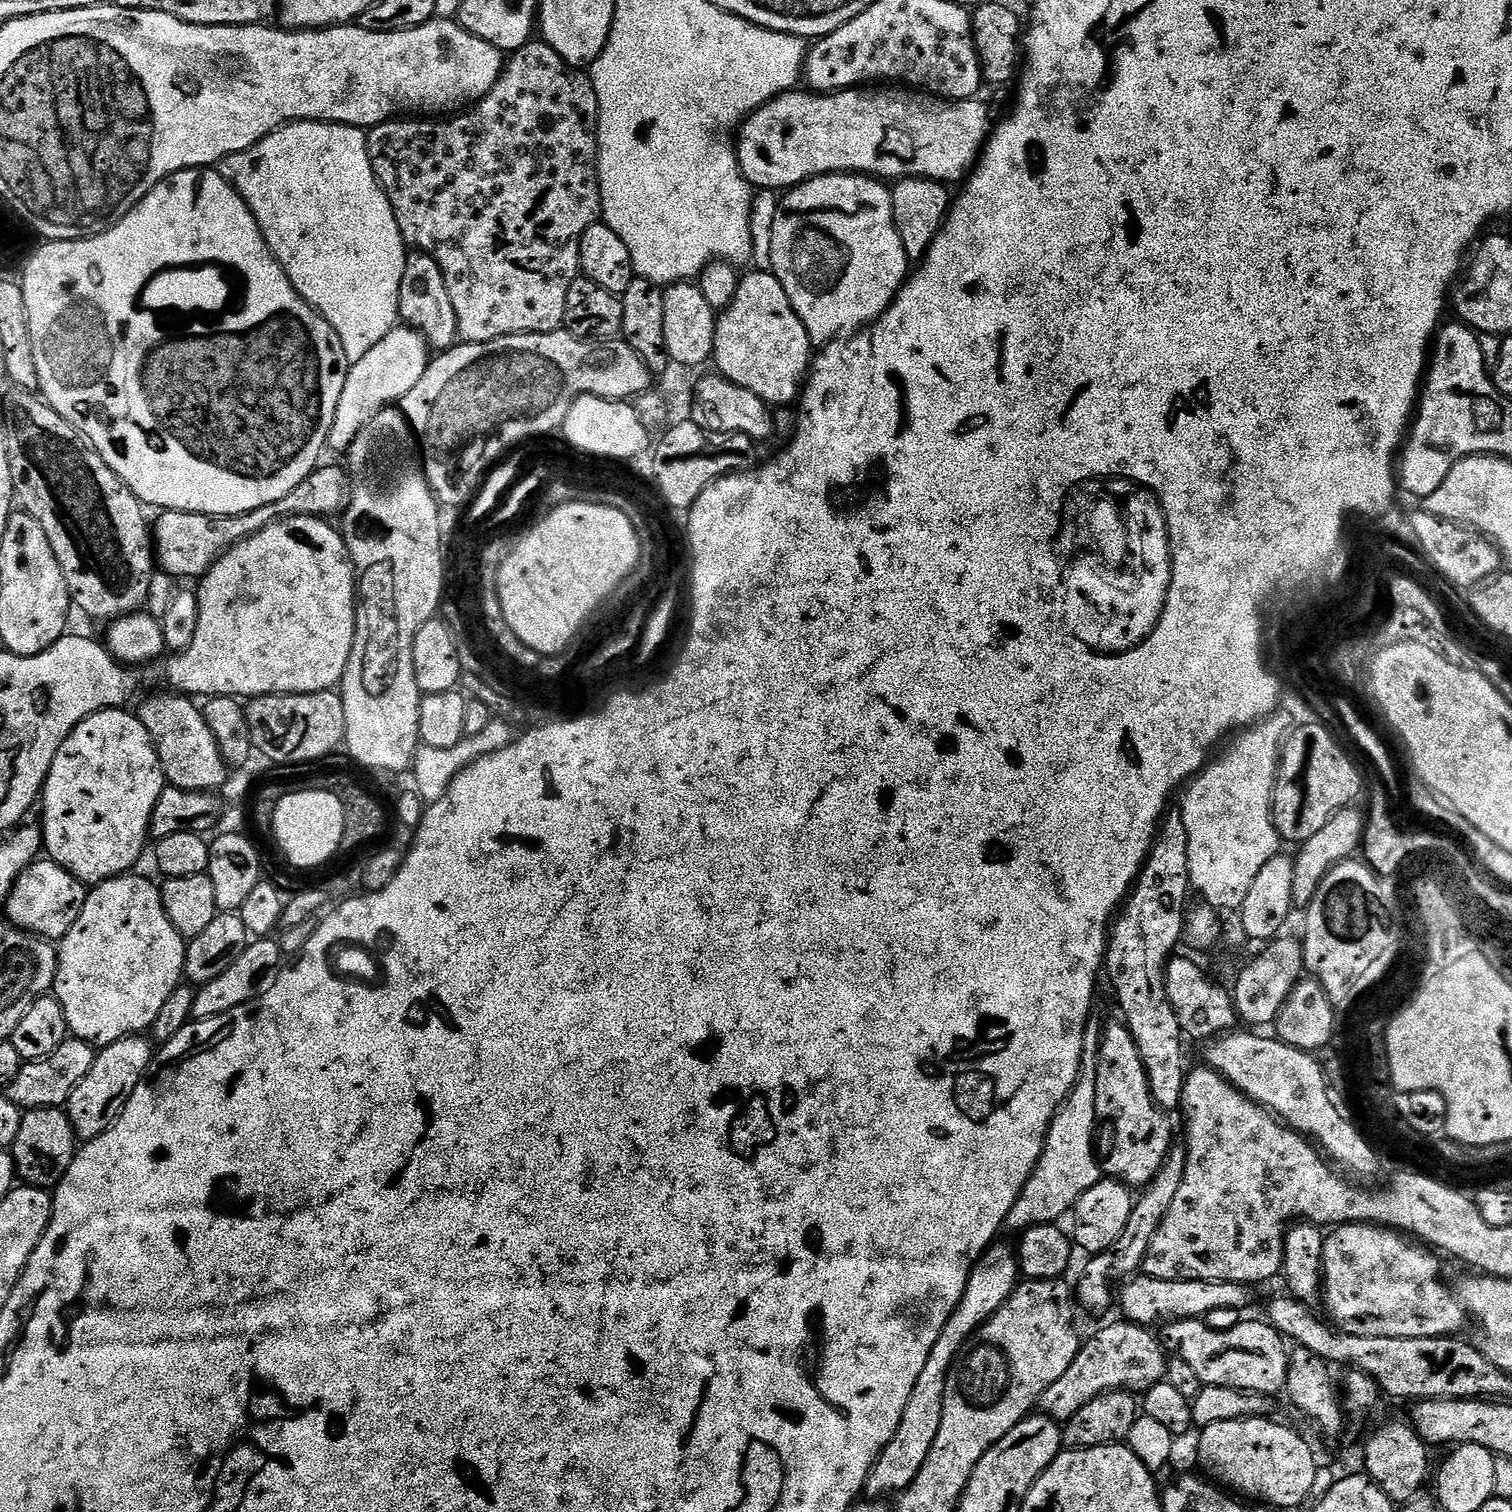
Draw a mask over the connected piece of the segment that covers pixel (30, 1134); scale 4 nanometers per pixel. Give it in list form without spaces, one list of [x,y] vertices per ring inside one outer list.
[[[63,1107],[29,1108],[21,1115],[18,1138],[14,1138],[10,1155],[17,1177],[25,1185],[52,1190],[62,1182],[66,1170],[70,1170],[77,1151],[78,1137]]]

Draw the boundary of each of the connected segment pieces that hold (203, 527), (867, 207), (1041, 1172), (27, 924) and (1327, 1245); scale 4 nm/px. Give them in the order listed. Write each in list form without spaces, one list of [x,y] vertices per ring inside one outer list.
[[[317,467],[286,498],[278,498],[278,502],[270,502],[258,510],[250,510],[233,516],[207,516],[197,512],[161,511],[154,520],[154,560],[168,576],[196,576],[202,578],[214,566],[219,556],[231,550],[236,543],[247,536],[266,530],[275,520],[285,520],[288,516],[318,516],[332,518],[332,515],[343,513],[349,489],[346,487],[346,472],[343,467]]]
[[[831,172],[828,176],[814,176],[804,184],[787,189],[783,193],[780,205],[772,216],[772,237],[768,240],[768,256],[772,259],[770,271],[772,275],[782,282],[782,290],[786,290],[786,298],[790,298],[790,306],[794,306],[794,314],[806,326],[808,337],[813,345],[823,346],[831,344],[833,340],[845,334],[855,333],[857,330],[869,325],[874,320],[879,320],[880,315],[891,306],[895,300],[900,285],[904,283],[910,272],[910,261],[906,250],[902,246],[902,238],[898,238],[898,230],[894,226],[894,206],[892,205],[891,187],[883,180],[874,176],[865,176],[858,172]]]
[[[1084,1074],[1076,1081],[1072,1093],[1068,1095],[1068,1099],[1064,1101],[1064,1105],[1052,1120],[1048,1135],[1044,1137],[1044,1149],[1040,1155],[1040,1161],[1036,1163],[1032,1177],[1026,1182],[1018,1202],[1014,1202],[1014,1206],[1006,1218],[1004,1228],[1007,1231],[1019,1233],[1033,1224],[1050,1224],[1059,1221],[1059,1216],[1064,1216],[1067,1212],[1069,1215],[1075,1209],[1078,1198],[1082,1198],[1082,1194],[1086,1194],[1086,1190],[1090,1190],[1090,1186],[1094,1186],[1101,1180],[1102,1164],[1098,1156],[1096,1160],[1095,1154],[1092,1153],[1092,1135],[1096,1132],[1096,1124],[1098,1125],[1096,1077],[1092,1074]]]
[[[37,858],[30,867],[22,870],[14,882],[12,893],[8,896],[8,903],[3,905],[2,912],[8,915],[5,916],[7,923],[16,928],[42,936],[49,942],[59,942],[70,930],[70,926],[74,926],[88,893],[89,889],[82,881],[76,880],[74,874],[50,859]]]
[[[1341,1224],[1333,1227],[1324,1238],[1324,1282],[1322,1285],[1322,1304],[1328,1307],[1328,1312],[1332,1315],[1331,1323],[1335,1325],[1341,1333],[1350,1335],[1365,1336],[1366,1338],[1434,1338],[1435,1336],[1456,1336],[1464,1328],[1466,1321],[1466,1309],[1460,1303],[1460,1297],[1455,1291],[1452,1292],[1439,1280],[1440,1260],[1433,1249],[1401,1234],[1399,1231],[1383,1227],[1379,1224]]]

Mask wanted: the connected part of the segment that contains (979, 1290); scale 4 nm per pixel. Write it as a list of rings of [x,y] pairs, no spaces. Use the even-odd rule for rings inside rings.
[[[993,1243],[992,1247],[981,1256],[980,1261],[972,1267],[972,1273],[966,1282],[966,1290],[962,1294],[954,1314],[948,1319],[948,1324],[942,1330],[942,1334],[938,1334],[938,1342],[934,1342],[934,1350],[930,1354],[930,1358],[926,1358],[926,1367],[922,1369],[922,1374],[918,1374],[918,1382],[914,1382],[910,1402],[906,1402],[906,1410],[902,1414],[902,1422],[898,1422],[898,1430],[894,1430],[894,1438],[890,1438],[890,1442],[886,1442],[886,1446],[880,1451],[880,1457],[872,1465],[868,1480],[864,1483],[863,1495],[865,1497],[884,1498],[880,1496],[888,1496],[891,1492],[899,1494],[912,1485],[914,1478],[918,1478],[918,1470],[922,1470],[926,1457],[930,1455],[930,1446],[934,1446],[934,1438],[938,1438],[938,1429],[942,1427],[942,1402],[946,1394],[946,1382],[952,1375],[952,1365],[963,1353],[975,1332],[1007,1302],[1017,1284],[1021,1283],[1020,1261],[1013,1245],[1011,1248],[1008,1244],[1000,1243]]]

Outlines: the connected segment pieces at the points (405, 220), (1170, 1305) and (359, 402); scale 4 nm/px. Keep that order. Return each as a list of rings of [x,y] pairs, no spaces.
[[[536,38],[507,57],[504,71],[500,73],[498,82],[483,98],[477,100],[476,103],[471,105],[463,114],[456,114],[451,118],[397,118],[395,120],[388,120],[385,124],[378,124],[374,128],[367,129],[368,153],[370,154],[372,169],[376,177],[379,178],[380,184],[384,187],[384,193],[388,196],[390,206],[394,210],[394,218],[398,222],[398,230],[404,236],[405,245],[411,246],[413,249],[421,252],[429,252],[438,262],[438,266],[446,278],[446,290],[450,293],[450,302],[454,306],[456,331],[459,339],[463,341],[463,343],[477,344],[478,342],[490,342],[491,340],[497,340],[503,336],[513,336],[514,334],[555,332],[563,325],[564,315],[566,314],[566,293],[570,291],[570,286],[581,275],[580,239],[582,238],[582,234],[586,234],[588,227],[591,226],[591,224],[597,223],[602,216],[600,210],[600,169],[596,166],[596,123],[598,122],[599,113],[598,94],[594,94],[591,75],[589,75],[587,71],[581,70],[579,67],[567,64],[549,44],[545,44],[543,39]]]
[[[1143,1274],[1133,1275],[1123,1281],[1118,1292],[1118,1308],[1124,1311],[1123,1319],[1133,1324],[1156,1326],[1169,1320],[1198,1320],[1207,1318],[1210,1310],[1247,1310],[1252,1304],[1253,1285],[1234,1282],[1214,1282],[1213,1280],[1163,1280]]]
[[[407,326],[392,328],[374,350],[362,354],[362,358],[349,367],[346,386],[342,386],[342,398],[338,398],[338,410],[330,426],[327,447],[340,454],[347,453],[354,438],[379,412],[403,400],[418,382],[422,382],[429,359],[430,349],[422,333]]]

